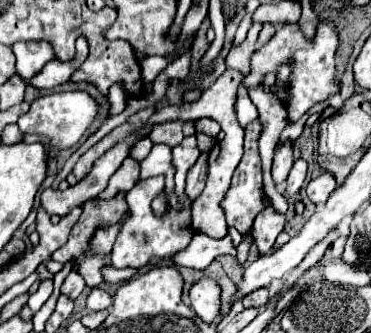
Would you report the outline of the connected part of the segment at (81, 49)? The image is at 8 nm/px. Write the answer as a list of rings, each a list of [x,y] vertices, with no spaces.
[[[80,37],[76,41],[76,57],[74,59],[70,59],[70,61],[56,61],[56,59],[48,61],[44,65],[44,69],[38,75],[34,75],[32,79],[28,79],[26,83],[36,87],[36,89],[44,89],[44,91],[54,89],[56,85],[66,83],[70,79],[70,75],[82,65],[82,61],[86,57],[88,57],[88,45],[86,45],[86,39]]]

